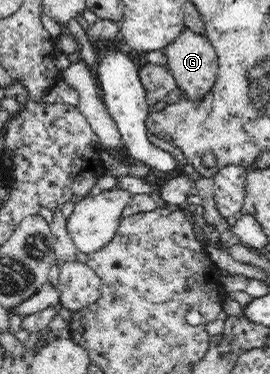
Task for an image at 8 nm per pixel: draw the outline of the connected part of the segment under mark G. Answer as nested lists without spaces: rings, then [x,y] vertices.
[[[188,28],[164,48],[166,66],[175,78],[175,83],[181,89],[183,98],[196,102],[204,100],[206,94],[212,90],[218,76],[217,53],[206,36],[202,37]]]

